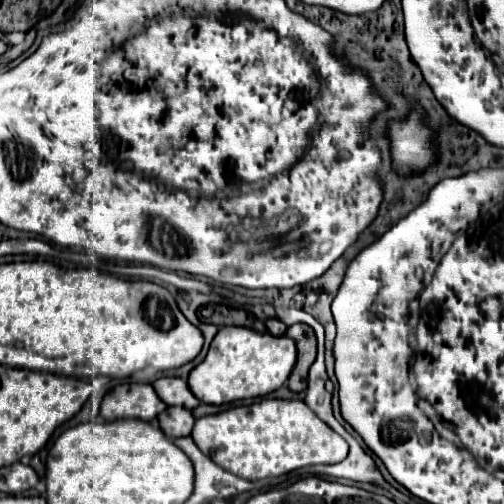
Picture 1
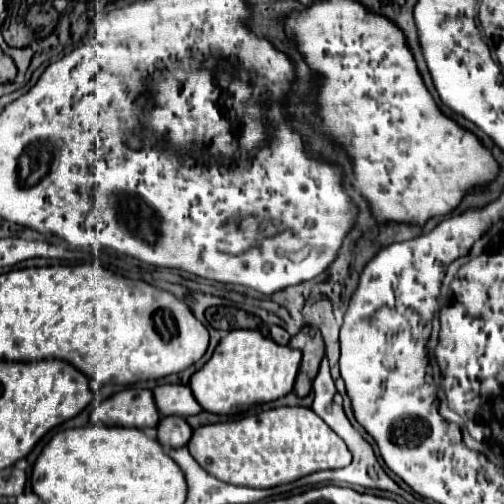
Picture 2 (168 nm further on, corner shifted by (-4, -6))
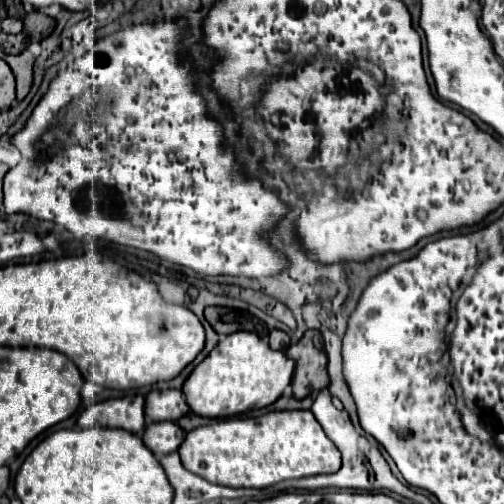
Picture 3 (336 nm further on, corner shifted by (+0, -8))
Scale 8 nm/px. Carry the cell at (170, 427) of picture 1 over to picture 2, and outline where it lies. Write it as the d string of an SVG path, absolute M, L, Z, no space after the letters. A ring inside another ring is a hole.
M162 416L158 422L158 442L170 448L186 446L192 438L192 428L182 416Z

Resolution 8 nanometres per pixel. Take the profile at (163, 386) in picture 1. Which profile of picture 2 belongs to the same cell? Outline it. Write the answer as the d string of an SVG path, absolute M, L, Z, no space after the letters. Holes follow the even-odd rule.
M162 384L154 388L154 400L162 416L178 414L178 416L190 416L200 414L202 408L198 406L196 398L192 396L192 390L182 384Z

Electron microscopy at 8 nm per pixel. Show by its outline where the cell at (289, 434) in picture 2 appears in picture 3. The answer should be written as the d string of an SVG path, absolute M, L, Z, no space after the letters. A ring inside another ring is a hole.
M310 410L268 412L260 418L230 418L200 426L186 434L178 452L186 470L230 488L268 488L282 480L330 474L340 468L338 448L326 440Z

